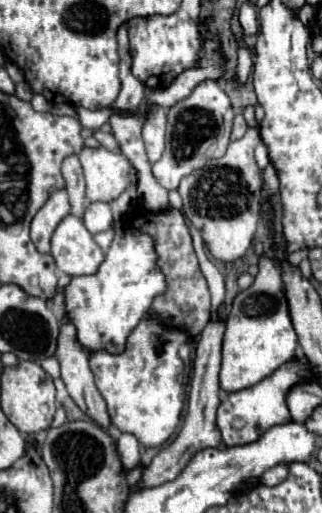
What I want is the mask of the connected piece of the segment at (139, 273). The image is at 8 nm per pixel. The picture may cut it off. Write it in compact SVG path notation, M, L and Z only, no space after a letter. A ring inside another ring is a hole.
M117 225L115 239L107 251L105 261L97 273L87 277L73 277L63 289L65 313L77 327L77 341L89 353L113 351L113 355L125 349L125 339L133 327L147 315L153 297L165 291L165 277L155 265L157 253L153 239L139 231Z

